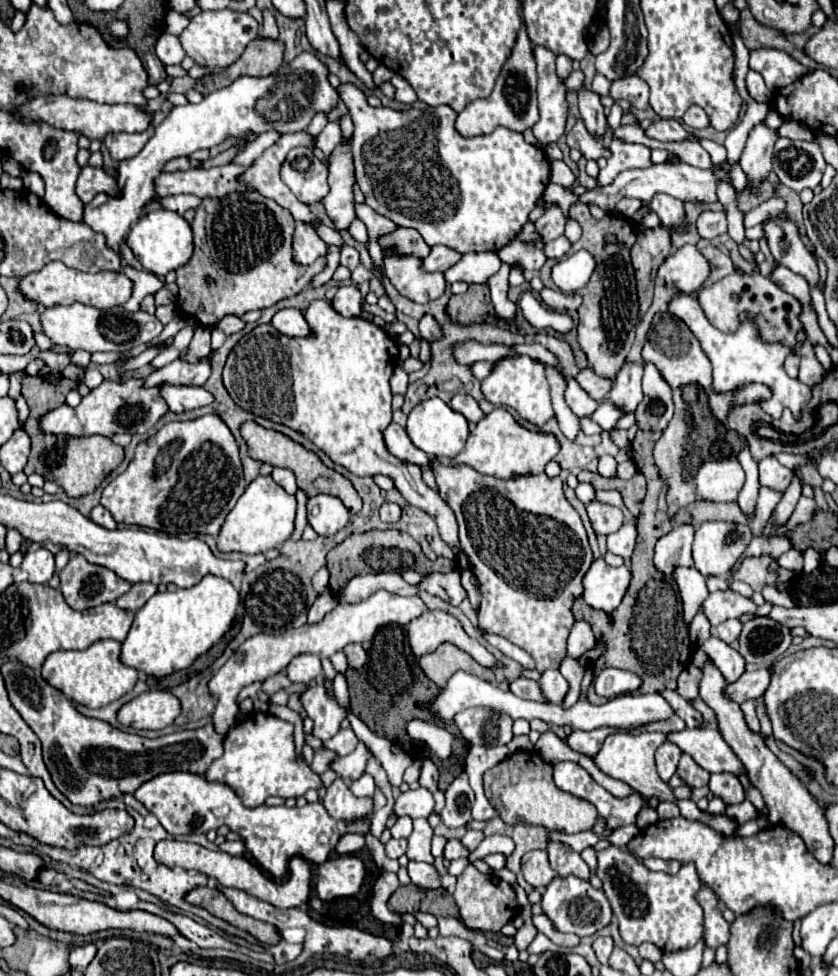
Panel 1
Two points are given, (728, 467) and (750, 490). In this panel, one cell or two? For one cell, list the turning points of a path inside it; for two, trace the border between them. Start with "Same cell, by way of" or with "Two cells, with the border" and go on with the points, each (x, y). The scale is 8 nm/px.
Two cells, with the border (736, 501), (740, 490), (745, 484), (745, 472), (738, 460), (738, 456)

